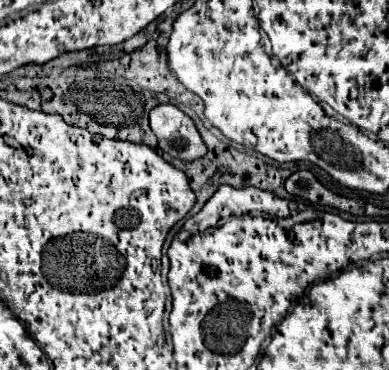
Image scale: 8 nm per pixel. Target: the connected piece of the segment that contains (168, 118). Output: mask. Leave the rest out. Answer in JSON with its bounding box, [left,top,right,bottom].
[150,105,206,161]

